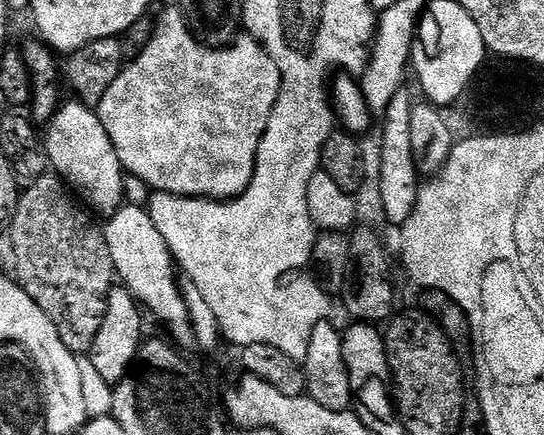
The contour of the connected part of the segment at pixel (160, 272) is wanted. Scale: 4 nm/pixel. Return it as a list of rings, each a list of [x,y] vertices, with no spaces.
[[[124,205],[120,207],[119,212],[110,216],[106,223],[102,232],[109,245],[109,257],[113,257],[118,282],[131,292],[140,305],[148,312],[151,310],[163,322],[164,329],[172,335],[170,338],[180,348],[192,346],[189,309],[183,300],[180,280],[175,280],[177,264],[171,256],[169,245],[165,245],[165,237],[161,237],[157,225],[153,225],[150,210],[143,208],[142,211],[139,207]]]

